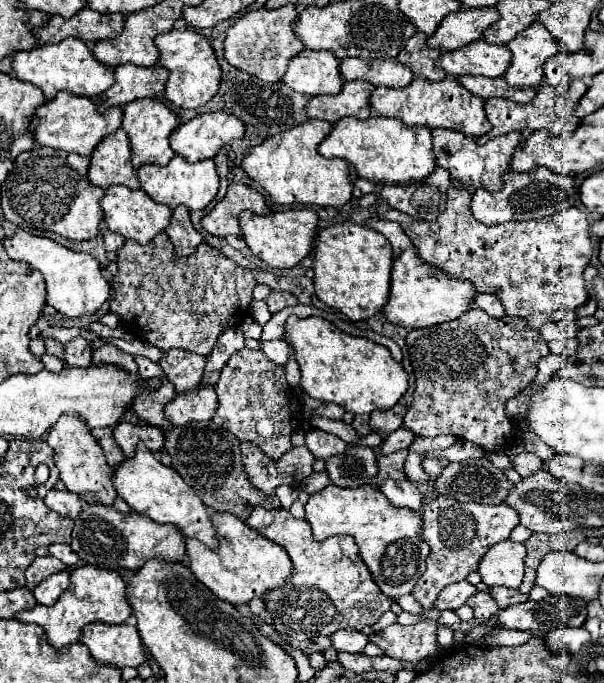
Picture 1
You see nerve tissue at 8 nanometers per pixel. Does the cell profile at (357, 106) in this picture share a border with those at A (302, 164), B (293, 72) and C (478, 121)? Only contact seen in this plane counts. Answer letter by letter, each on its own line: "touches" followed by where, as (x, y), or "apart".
A: touches (321, 119)
B: touches (329, 94)
C: touches (369, 102)

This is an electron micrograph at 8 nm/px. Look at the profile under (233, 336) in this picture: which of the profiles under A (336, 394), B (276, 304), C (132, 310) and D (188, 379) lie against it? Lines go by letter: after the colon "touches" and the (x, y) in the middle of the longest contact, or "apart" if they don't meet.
A: apart
B: apart
C: touches (219, 337)
D: touches (203, 368)

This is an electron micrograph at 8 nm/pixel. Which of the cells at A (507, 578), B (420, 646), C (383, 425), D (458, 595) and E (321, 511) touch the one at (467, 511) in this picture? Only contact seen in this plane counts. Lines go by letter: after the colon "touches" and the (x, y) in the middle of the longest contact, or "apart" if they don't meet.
A: touches (487, 548)
B: touches (409, 624)
C: apart
D: touches (444, 588)
E: touches (428, 553)

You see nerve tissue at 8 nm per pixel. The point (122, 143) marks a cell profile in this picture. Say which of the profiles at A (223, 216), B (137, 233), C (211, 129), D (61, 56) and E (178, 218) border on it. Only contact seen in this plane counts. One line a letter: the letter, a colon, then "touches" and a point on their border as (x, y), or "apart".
A: apart
B: touches (122, 184)
C: apart
D: apart
E: apart

